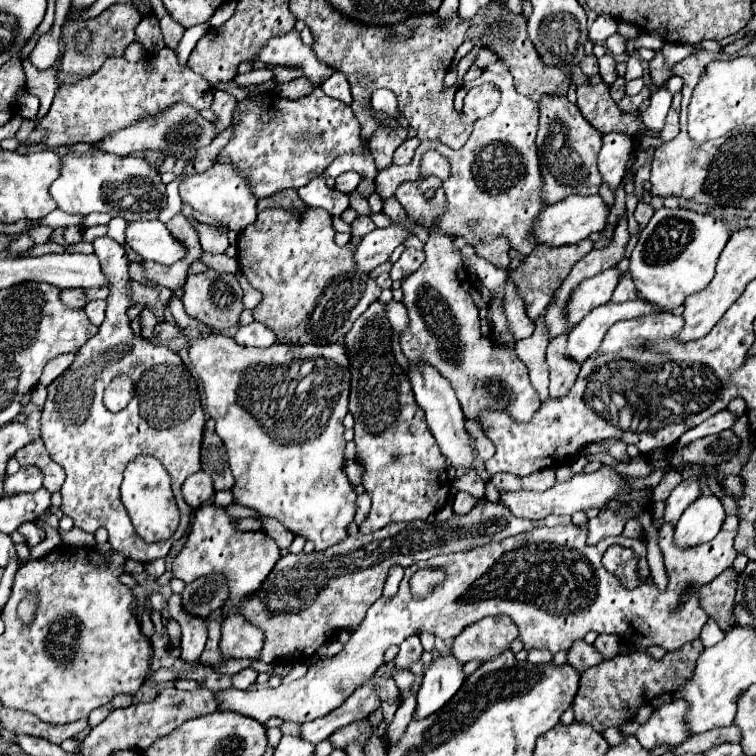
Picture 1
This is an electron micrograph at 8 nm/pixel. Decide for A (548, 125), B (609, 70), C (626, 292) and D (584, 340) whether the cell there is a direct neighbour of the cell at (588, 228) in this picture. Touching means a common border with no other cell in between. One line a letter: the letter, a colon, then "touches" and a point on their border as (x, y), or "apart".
A: touches (571, 195)
B: apart
C: apart
D: apart

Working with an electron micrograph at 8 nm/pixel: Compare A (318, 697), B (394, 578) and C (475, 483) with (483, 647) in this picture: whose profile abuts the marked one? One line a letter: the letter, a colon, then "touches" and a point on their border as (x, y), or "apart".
A: touches (493, 616)
B: apart
C: apart

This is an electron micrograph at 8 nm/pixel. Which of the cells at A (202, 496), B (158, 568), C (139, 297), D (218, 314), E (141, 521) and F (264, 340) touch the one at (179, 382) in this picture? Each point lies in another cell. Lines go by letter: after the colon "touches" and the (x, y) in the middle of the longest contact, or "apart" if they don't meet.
A: touches (182, 492)
B: touches (154, 559)
C: touches (128, 292)
D: apart
E: touches (171, 490)
F: apart

